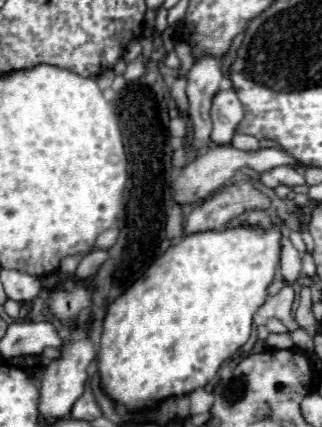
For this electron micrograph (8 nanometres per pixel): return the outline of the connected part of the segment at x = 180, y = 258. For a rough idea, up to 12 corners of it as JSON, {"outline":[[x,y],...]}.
{"outline":[[284,223],[184,235],[104,319],[130,411],[204,387],[252,333]]}

